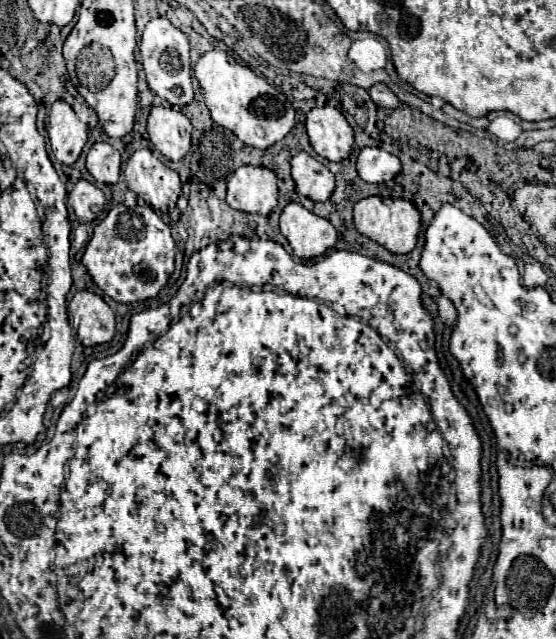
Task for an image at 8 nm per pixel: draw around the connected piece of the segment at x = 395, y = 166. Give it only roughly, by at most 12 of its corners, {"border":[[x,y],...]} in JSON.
{"border":[[381,147],[357,157],[359,177],[385,183],[399,173],[399,159]]}

